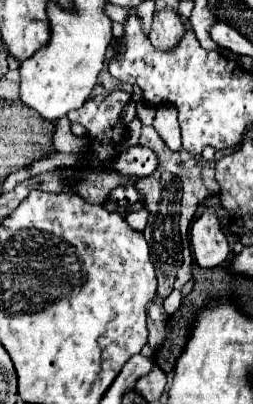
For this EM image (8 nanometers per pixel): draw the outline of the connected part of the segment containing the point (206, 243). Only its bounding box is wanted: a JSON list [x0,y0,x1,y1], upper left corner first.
[193,207,229,267]

